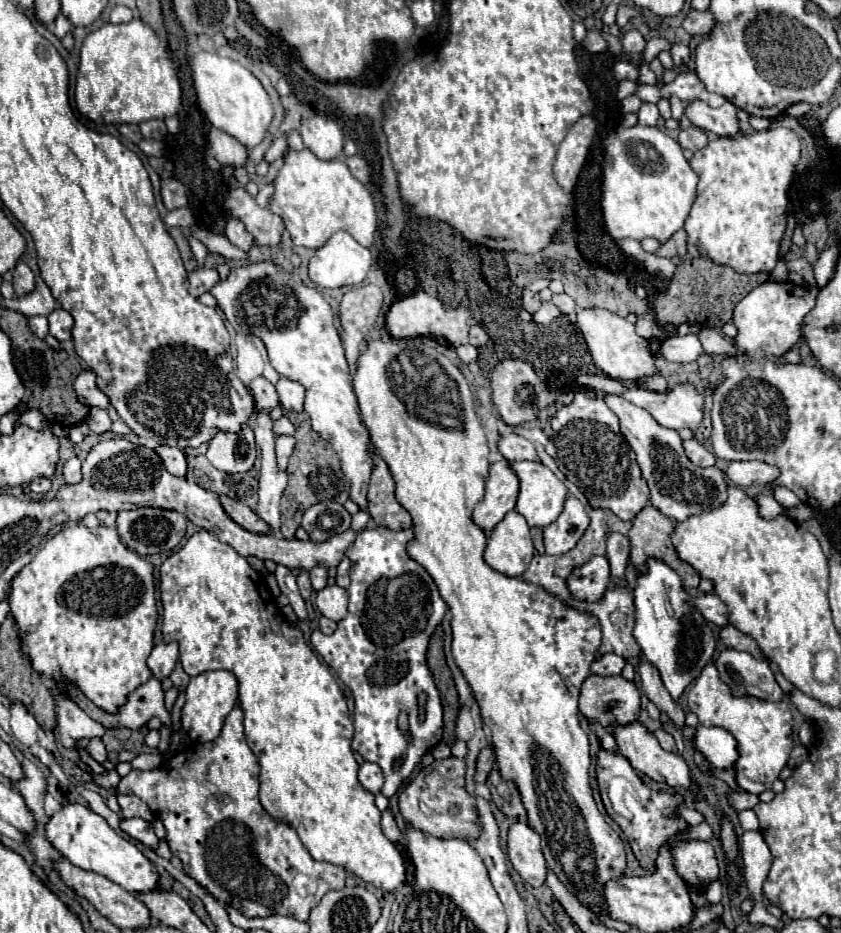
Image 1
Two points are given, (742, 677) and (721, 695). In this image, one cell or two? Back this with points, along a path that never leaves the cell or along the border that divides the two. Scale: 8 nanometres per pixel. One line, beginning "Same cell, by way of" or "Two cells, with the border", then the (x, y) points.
Two cells, with the border (715, 662), (720, 672), (720, 677), (729, 685), (734, 695), (753, 695), (758, 699), (773, 702), (783, 700)

